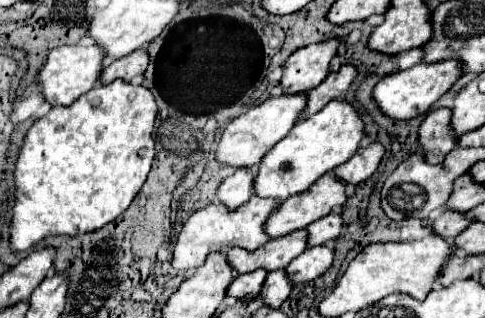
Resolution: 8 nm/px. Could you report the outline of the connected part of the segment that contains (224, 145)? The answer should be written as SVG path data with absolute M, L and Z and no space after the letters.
M300 93L300 95L270 97L264 103L248 109L222 131L218 147L216 147L216 161L230 167L248 167L248 169L256 167L260 159L264 157L264 153L270 151L274 143L286 137L286 133L294 127L304 105L306 105L306 93Z

